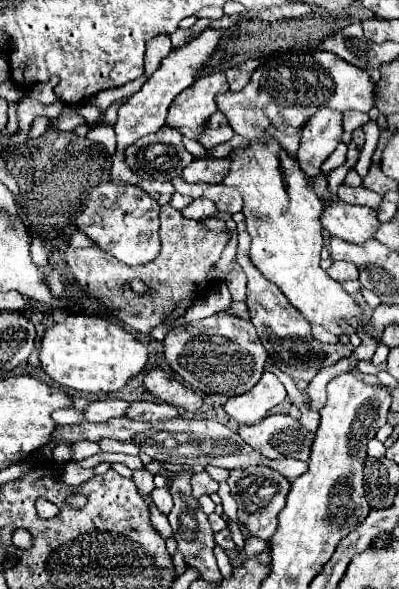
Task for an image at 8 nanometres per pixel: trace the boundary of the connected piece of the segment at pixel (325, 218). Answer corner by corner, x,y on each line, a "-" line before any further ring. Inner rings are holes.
321,174
317,178
309,178
315,194
323,200
325,210
321,216
323,228
331,234
337,236
345,242
351,244
363,244
371,238
375,238
381,222
375,214
375,210
367,206
349,206
345,202
331,200
327,194
327,178

